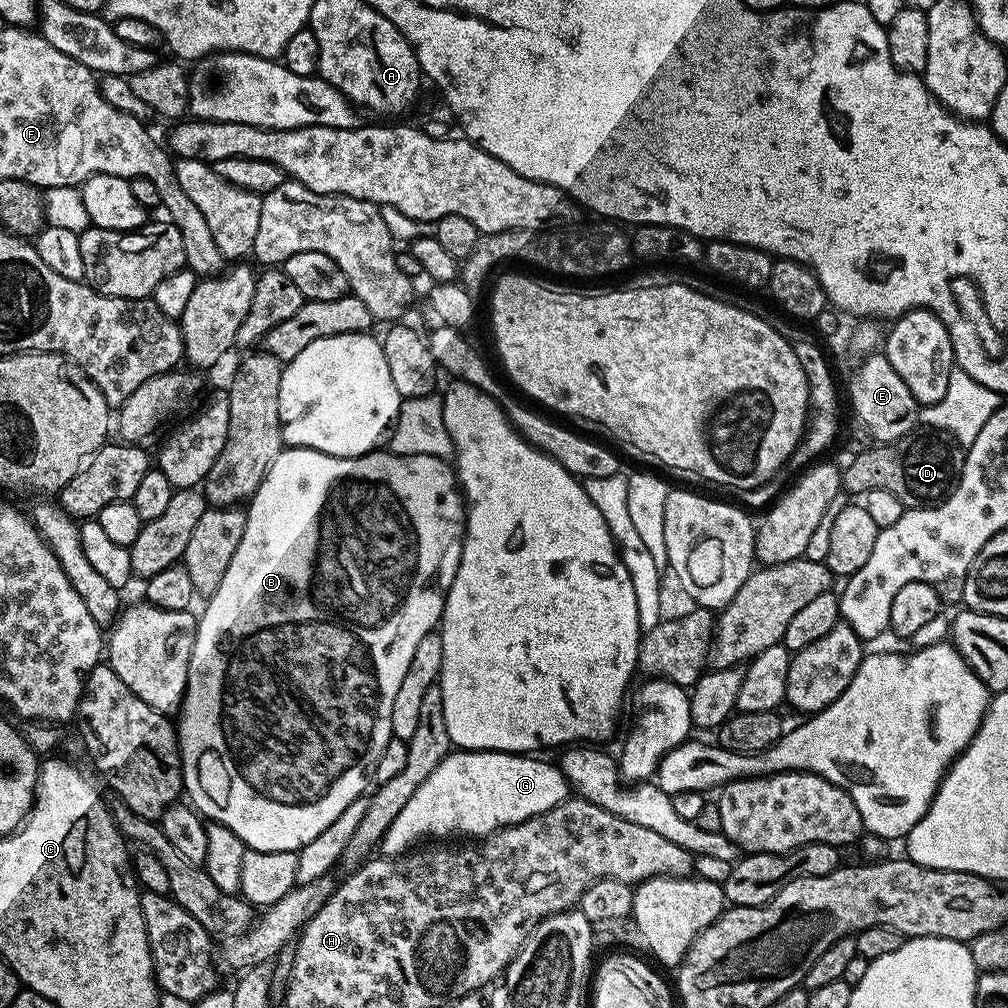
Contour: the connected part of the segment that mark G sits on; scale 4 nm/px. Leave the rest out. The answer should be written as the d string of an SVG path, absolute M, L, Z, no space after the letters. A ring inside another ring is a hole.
M453 750L447 758L434 766L434 772L410 794L410 800L398 814L378 845L384 856L402 856L413 846L419 845L427 836L432 838L452 838L448 836L464 836L460 838L483 838L500 828L509 828L512 824L521 824L535 816L546 814L563 800L569 799L570 789L560 768L555 764L547 764L544 760L536 760L535 755L518 752L465 752Z

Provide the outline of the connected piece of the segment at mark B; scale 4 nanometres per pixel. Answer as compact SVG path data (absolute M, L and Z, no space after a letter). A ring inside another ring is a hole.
M285 447L274 458L270 470L266 470L266 478L258 486L258 490L252 499L247 501L246 530L242 534L242 542L238 542L238 550L234 550L234 558L230 558L230 566L226 566L226 574L222 574L222 582L218 585L218 590L210 597L207 597L204 613L199 613L196 621L196 637L194 638L194 650L190 650L190 670L186 678L186 690L184 691L184 701L180 703L178 719L175 721L176 741L180 747L180 769L184 779L184 792L187 803L191 804L205 821L220 824L229 832L235 834L245 846L245 849L253 848L263 852L273 852L274 850L286 850L287 852L299 852L305 840L318 838L322 830L346 806L350 806L352 800L359 800L365 795L364 787L370 784L372 767L378 762L382 750L386 750L386 742L390 742L394 737L390 726L390 714L394 710L394 698L398 695L398 686L402 686L402 678L406 678L406 670L410 670L410 662L414 658L414 649L426 634L437 631L440 623L440 615L446 602L446 594L454 582L454 574L458 574L458 562L462 558L462 546L464 545L464 522L466 519L466 505L464 494L460 490L460 481L456 478L453 465L447 459L439 456L427 456L418 454L417 456L396 456L391 450L377 450L367 452L365 456L351 456L342 458L341 456L327 456L313 448L289 448Z

